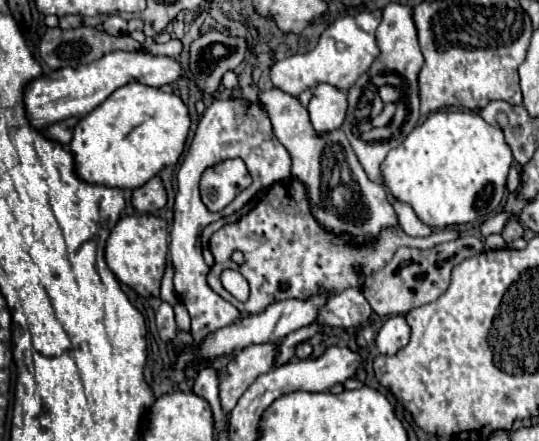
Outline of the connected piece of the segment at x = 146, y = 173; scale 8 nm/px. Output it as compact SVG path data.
M128 83L116 89L94 111L80 117L68 149L74 157L74 171L82 181L116 189L136 189L158 175L164 165L178 161L188 129L190 115L180 97L142 83Z

